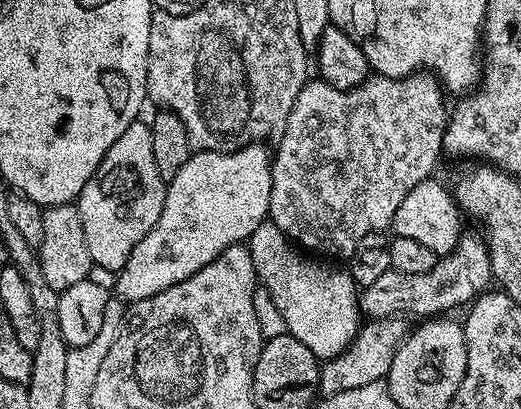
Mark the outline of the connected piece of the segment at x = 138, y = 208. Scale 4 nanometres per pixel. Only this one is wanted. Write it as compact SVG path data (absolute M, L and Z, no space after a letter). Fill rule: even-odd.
M135 121L116 137L112 149L104 153L96 173L84 185L84 189L78 194L76 206L80 213L80 221L84 225L84 241L88 243L88 253L91 264L95 268L103 267L106 271L117 273L128 261L132 249L141 239L160 221L160 213L164 209L164 197L166 196L167 180L160 177L156 169L156 157L152 157L152 133L145 122Z

